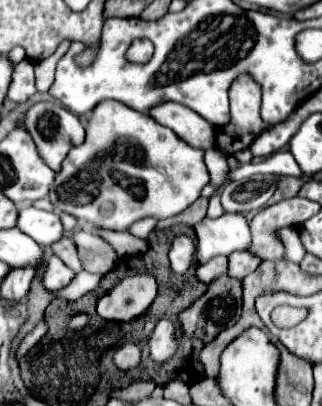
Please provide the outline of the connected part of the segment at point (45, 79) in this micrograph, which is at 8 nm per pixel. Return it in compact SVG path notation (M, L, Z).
M63 41L51 57L47 57L47 59L43 59L43 61L37 61L37 63L35 63L37 89L39 89L41 93L49 91L51 83L55 81L55 69L57 69L57 63L59 63L59 59L65 55L65 51L69 49L69 45L71 45L69 41Z

